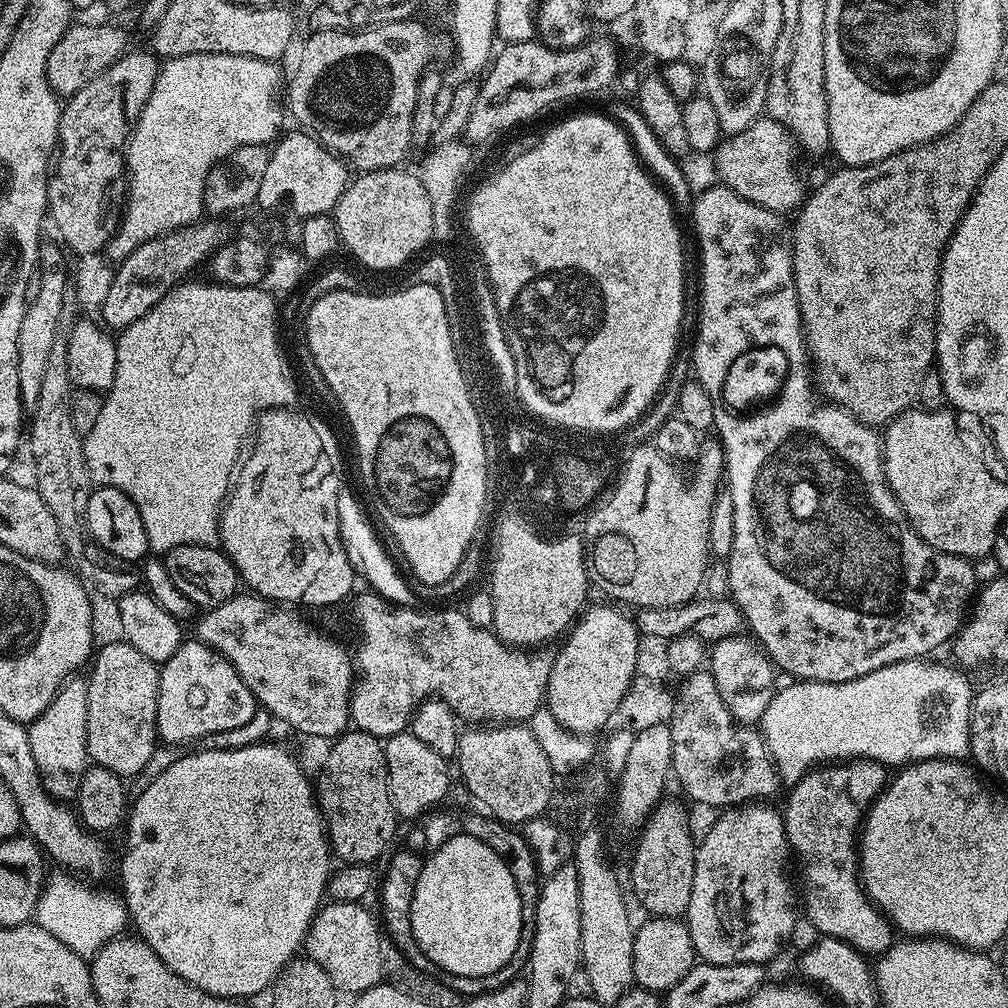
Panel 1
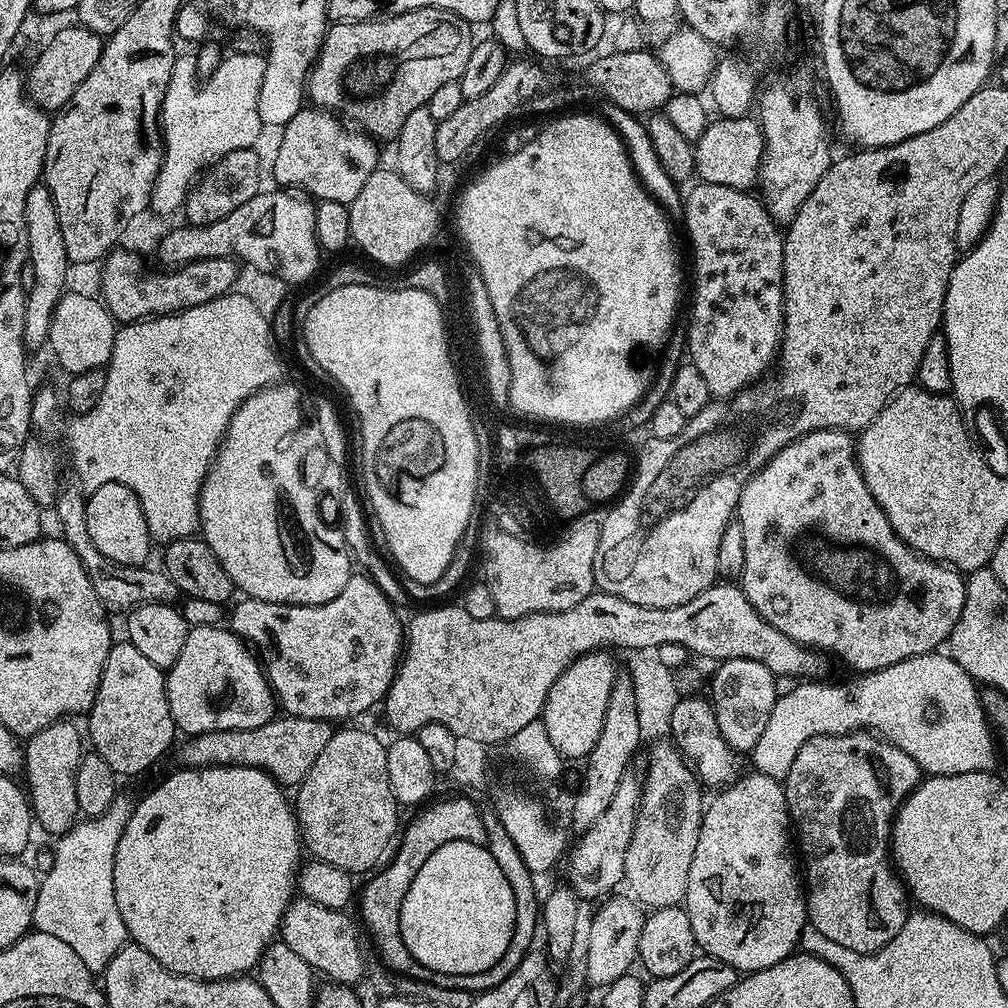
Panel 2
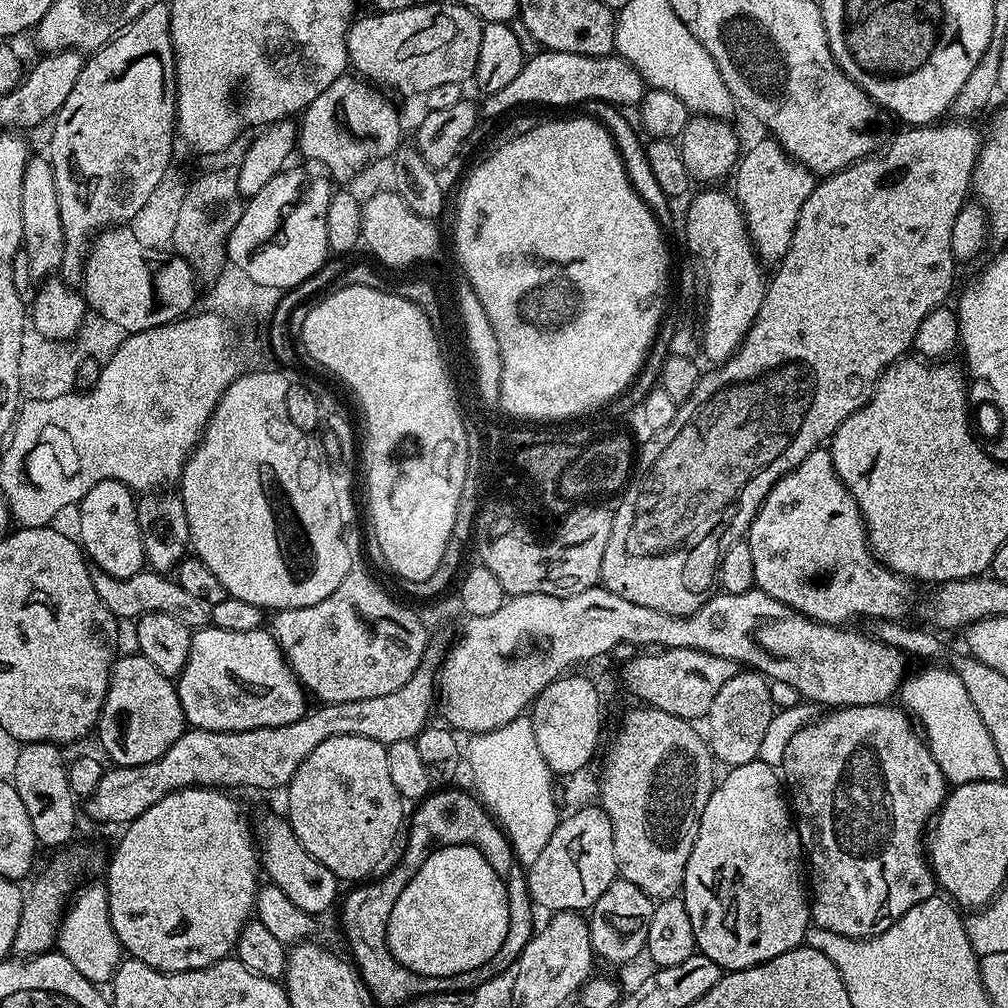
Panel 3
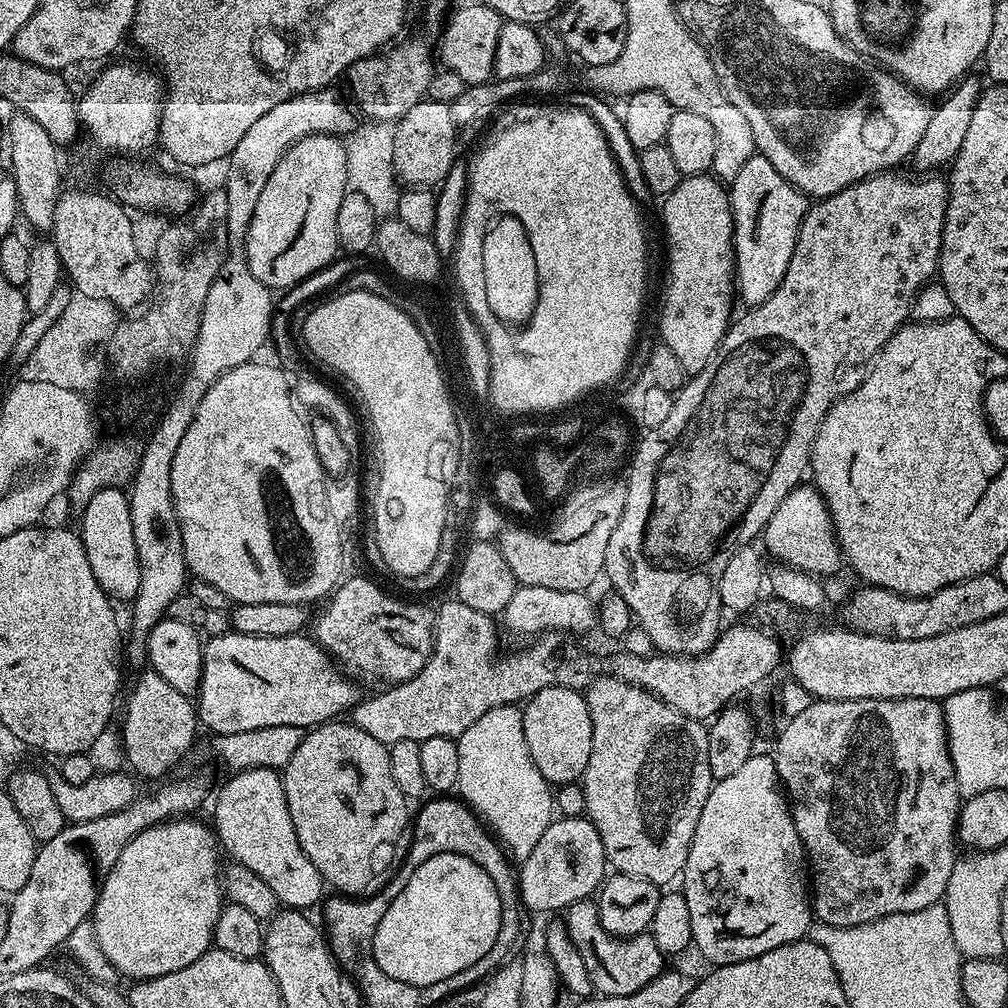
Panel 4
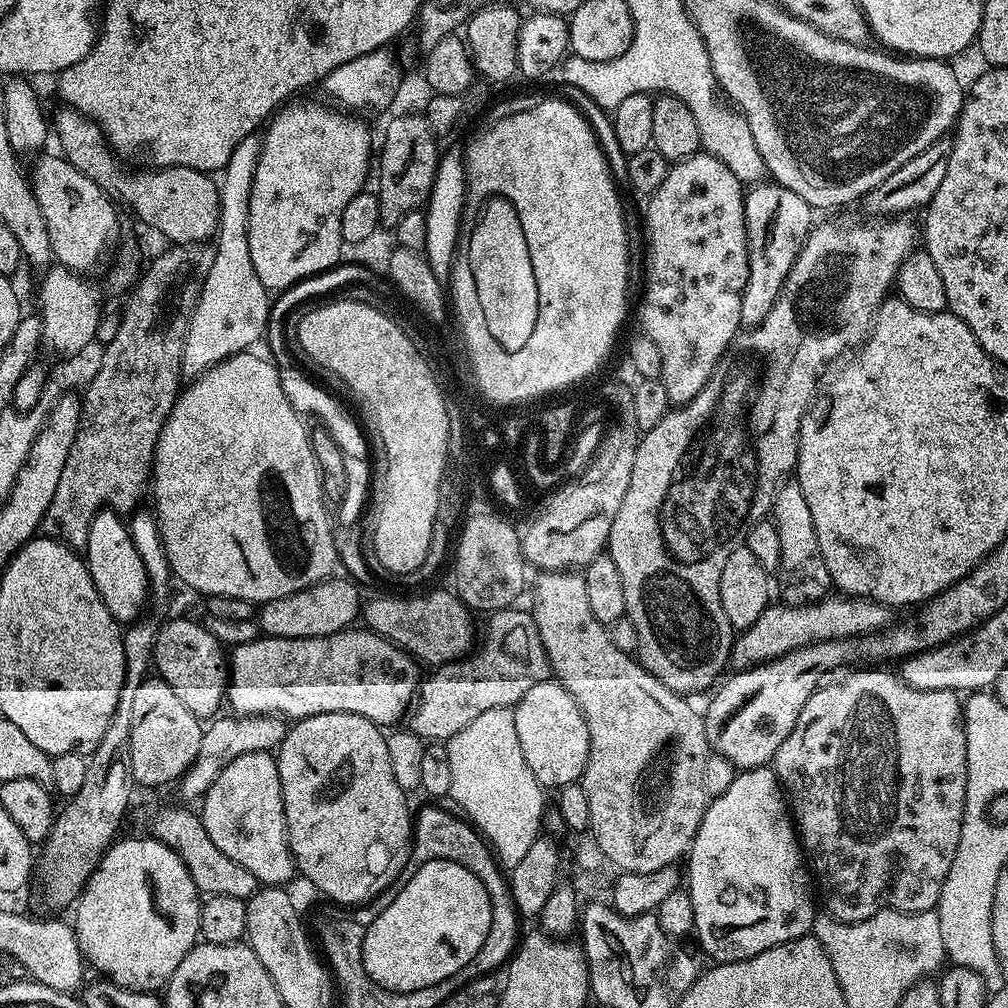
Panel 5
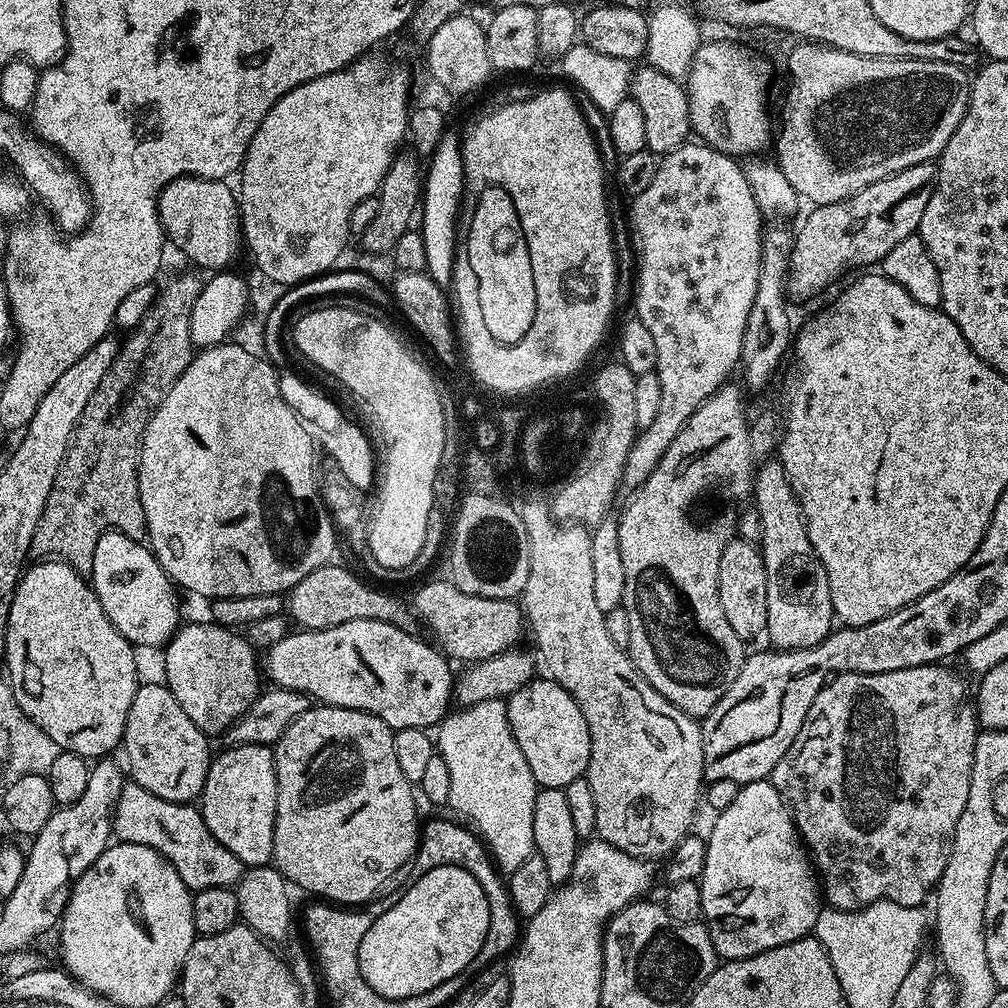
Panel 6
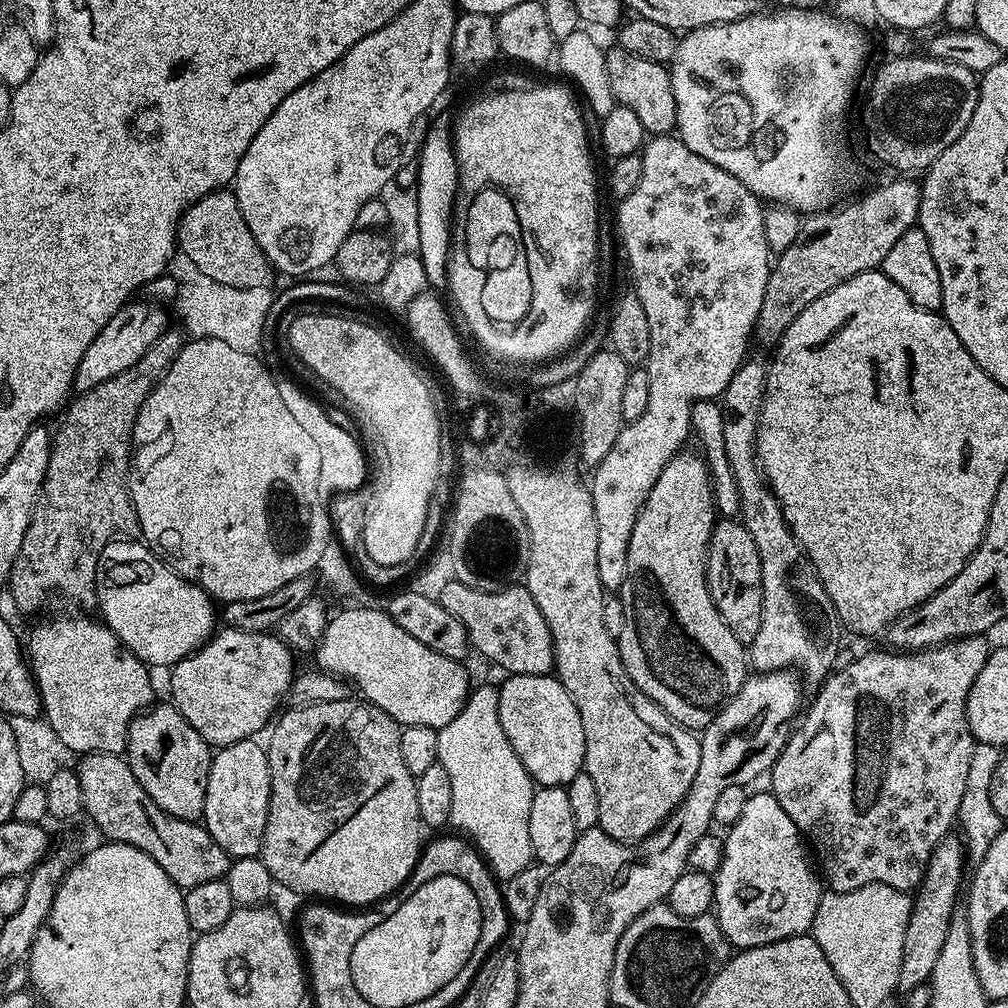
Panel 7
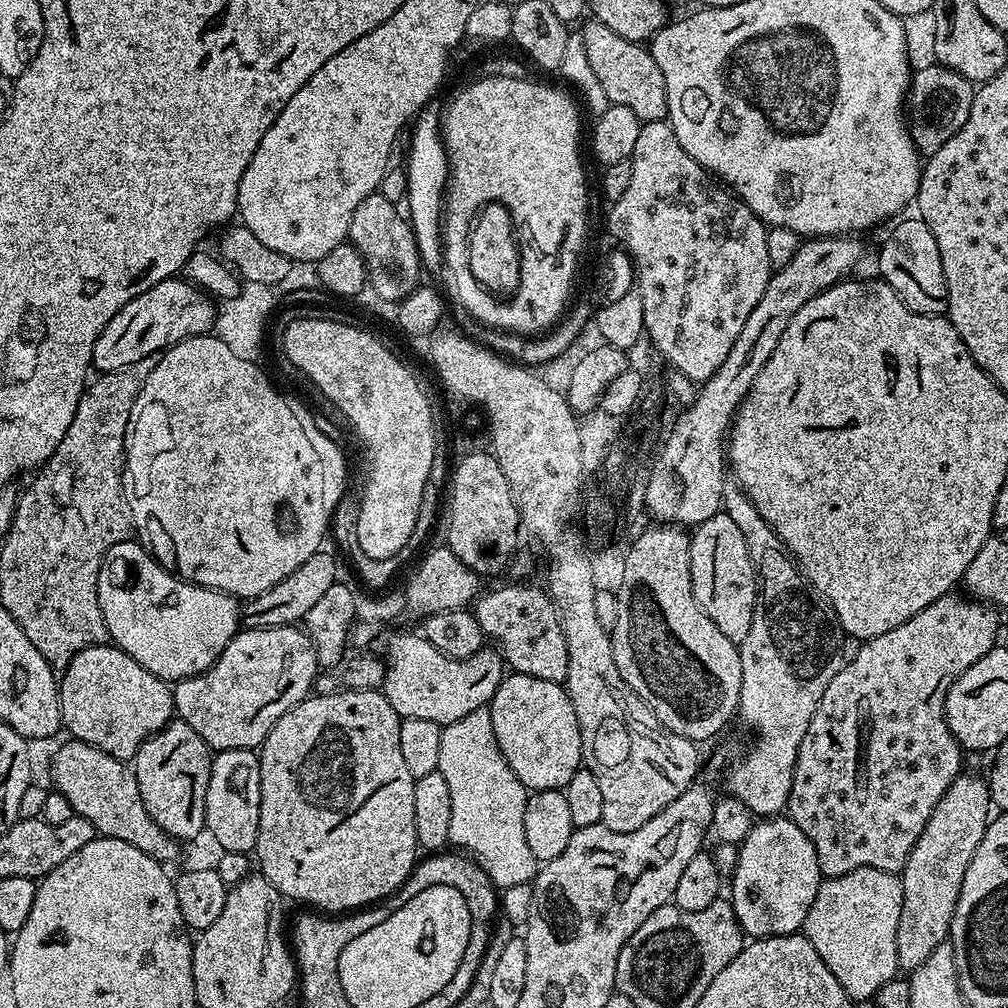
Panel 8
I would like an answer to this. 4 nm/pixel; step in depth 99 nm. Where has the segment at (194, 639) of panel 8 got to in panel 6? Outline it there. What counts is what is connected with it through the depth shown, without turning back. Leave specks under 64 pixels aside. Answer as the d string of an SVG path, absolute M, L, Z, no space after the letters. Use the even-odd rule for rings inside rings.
M111 531L104 532L102 538L98 538L98 546L94 546L94 566L90 573L90 586L102 602L102 610L106 610L112 625L130 643L141 649L142 647L159 649L167 644L182 623L180 604L176 601L177 589L157 562L151 547L145 546L139 540L132 540L126 534Z

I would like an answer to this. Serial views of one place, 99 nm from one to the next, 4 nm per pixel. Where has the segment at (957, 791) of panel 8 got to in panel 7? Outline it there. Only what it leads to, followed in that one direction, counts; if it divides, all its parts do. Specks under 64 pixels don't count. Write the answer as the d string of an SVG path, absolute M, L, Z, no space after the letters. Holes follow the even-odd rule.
M949 834L944 837L942 842L938 842L938 846L933 850L930 854L930 858L928 859L928 865L926 866L926 870L924 871L924 876L920 880L919 888L915 889L914 899L912 902L912 913L910 914L910 918L908 919L908 925L906 926L906 942L904 943L904 957L902 958L902 970L900 971L900 982L898 985L899 991L901 993L907 994L909 992L913 992L916 987L920 984L928 984L932 978L932 971L934 970L935 964L938 962L938 953L941 952L942 946L946 943L946 934L950 930L950 922L952 921L953 916L957 915L958 908L956 908L956 899L961 899L962 896L962 885L966 880L966 872L964 876L964 864L966 865L966 849L962 843L961 837L956 834Z

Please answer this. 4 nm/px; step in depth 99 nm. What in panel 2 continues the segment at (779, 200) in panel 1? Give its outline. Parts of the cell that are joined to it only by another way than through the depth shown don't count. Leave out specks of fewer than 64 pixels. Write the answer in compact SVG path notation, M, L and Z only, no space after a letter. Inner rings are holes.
M751 115L713 119L703 131L702 138L694 142L694 150L696 176L703 183L748 190L760 179L764 133L760 131L759 119Z

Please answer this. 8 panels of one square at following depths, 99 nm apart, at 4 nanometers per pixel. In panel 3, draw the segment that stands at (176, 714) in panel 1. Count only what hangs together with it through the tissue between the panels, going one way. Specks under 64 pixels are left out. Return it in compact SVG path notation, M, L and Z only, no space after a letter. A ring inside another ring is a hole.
M214 627L198 628L192 632L192 641L190 642L190 654L186 658L186 666L180 671L178 679L175 681L176 693L182 702L185 721L193 728L202 730L214 730L215 732L237 732L238 730L254 730L255 728L269 728L270 726L286 726L286 722L294 722L302 718L306 711L306 693L300 681L296 679L292 668L284 658L284 652L280 649L280 644L271 631L263 627L254 630L239 632L238 630L218 630Z

